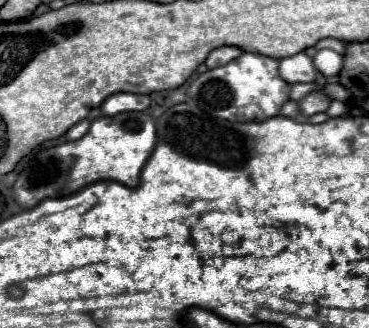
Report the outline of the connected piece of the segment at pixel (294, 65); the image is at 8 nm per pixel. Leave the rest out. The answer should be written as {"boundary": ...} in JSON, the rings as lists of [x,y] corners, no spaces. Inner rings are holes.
{"boundary":[[[297,53],[279,61],[279,75],[287,83],[313,83],[317,77],[317,69],[307,53]]]}

